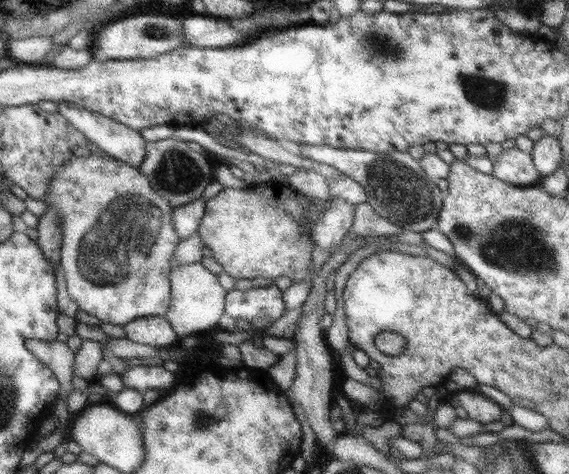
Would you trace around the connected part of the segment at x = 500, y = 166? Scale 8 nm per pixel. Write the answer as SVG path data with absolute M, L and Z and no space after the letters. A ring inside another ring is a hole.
M517 146L504 150L493 164L494 177L514 186L537 185L541 175L537 172L533 157Z

